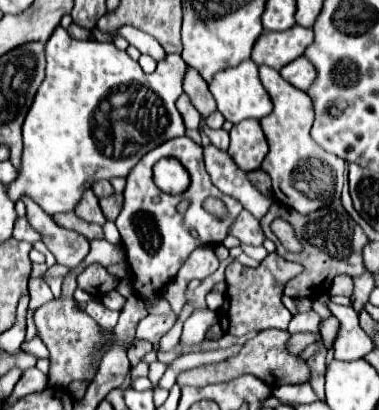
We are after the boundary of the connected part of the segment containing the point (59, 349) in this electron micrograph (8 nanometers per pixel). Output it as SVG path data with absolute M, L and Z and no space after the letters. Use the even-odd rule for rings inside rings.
M67 275L63 283L63 293L59 299L53 299L45 303L34 313L34 322L40 338L49 351L48 386L67 389L71 381L77 379L93 379L89 375L89 355L93 353L93 347L97 347L97 339L101 339L101 327L75 303L75 289L77 289L77 277ZM85 321L89 321L89 331L85 329Z

